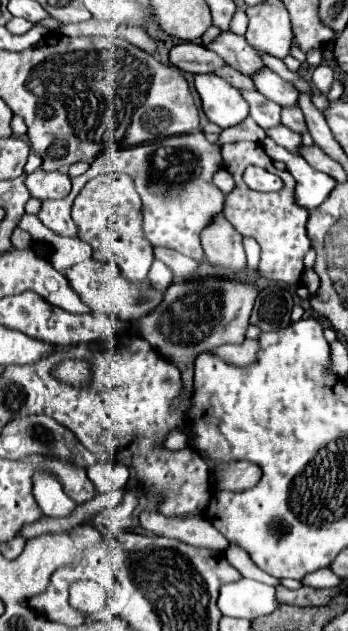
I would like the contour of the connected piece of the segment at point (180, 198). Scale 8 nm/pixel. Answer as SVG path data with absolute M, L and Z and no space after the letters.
M202 132L186 134L186 136L170 136L150 144L132 146L132 148L106 148L88 168L86 174L72 178L72 190L62 200L44 200L42 210L38 212L40 220L62 236L78 236L78 228L70 218L70 208L82 186L94 178L110 172L122 172L132 176L136 184L136 192L142 198L144 212L144 234L152 242L152 246L172 248L184 256L194 260L202 260L200 232L206 224L210 224L212 216L222 212L224 198L222 192L212 184L214 172L222 166L220 148L210 144Z

